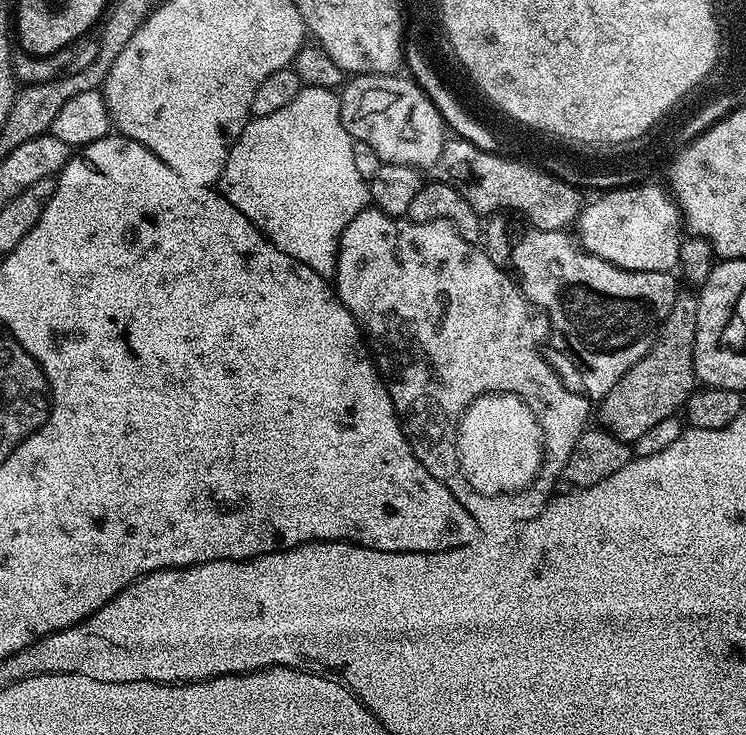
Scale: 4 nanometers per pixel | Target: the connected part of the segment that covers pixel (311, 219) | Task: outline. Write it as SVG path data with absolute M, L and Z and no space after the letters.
M301 87L300 92L294 98L294 102L289 102L287 106L282 106L282 110L274 110L274 114L266 114L249 119L248 125L242 130L242 134L234 142L230 154L226 158L226 166L222 170L218 181L218 188L222 195L233 204L257 230L264 235L278 250L290 254L298 262L310 266L319 276L325 278L335 277L336 274L336 251L340 249L340 235L350 226L352 219L370 204L370 184L358 174L358 169L354 167L354 150L352 149L354 141L351 134L342 126L342 114L340 113L340 97L330 88L309 88Z

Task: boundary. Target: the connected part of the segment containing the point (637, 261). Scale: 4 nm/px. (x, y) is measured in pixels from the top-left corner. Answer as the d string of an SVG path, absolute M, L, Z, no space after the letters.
M644 182L640 184L644 192L636 196L630 186L608 190L597 204L585 203L580 212L579 243L585 252L608 260L619 268L627 268L629 272L672 272L675 260L679 264L679 252L682 236L676 232L676 218L680 212L672 212L668 208L668 200L656 192L659 183Z

